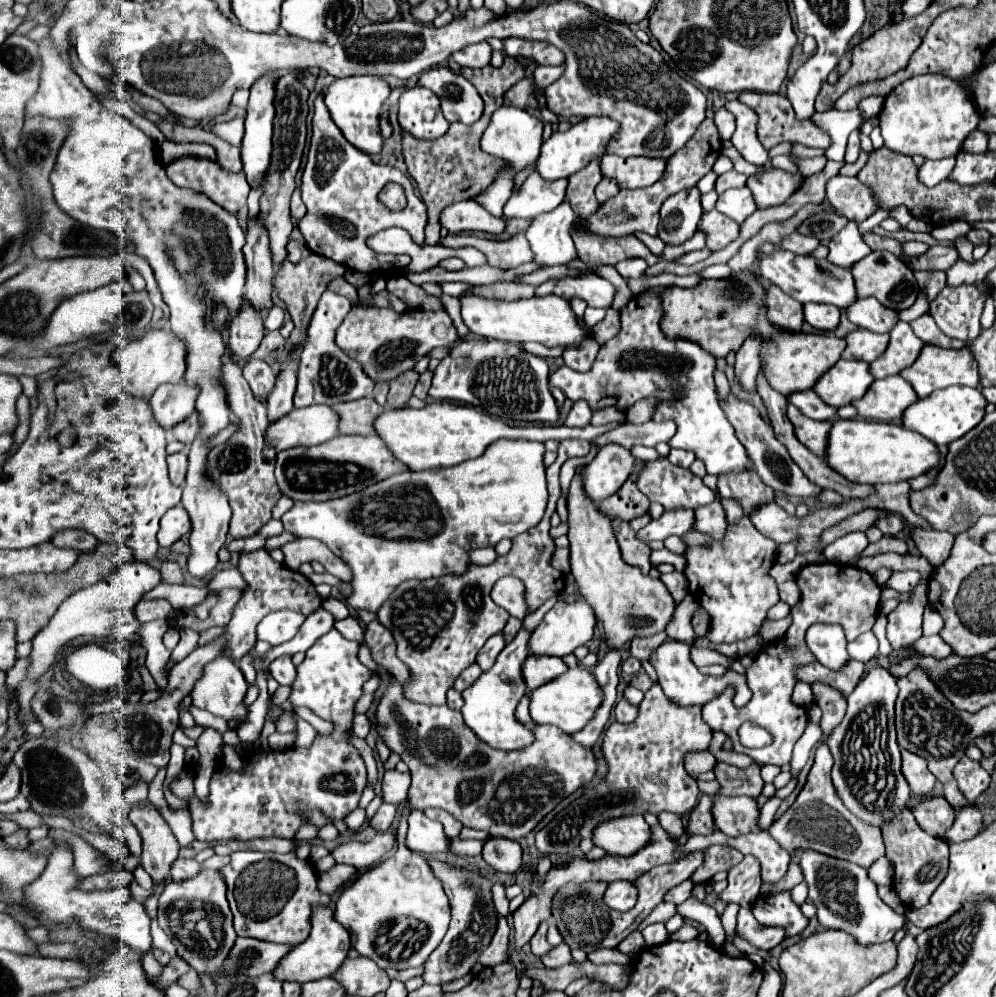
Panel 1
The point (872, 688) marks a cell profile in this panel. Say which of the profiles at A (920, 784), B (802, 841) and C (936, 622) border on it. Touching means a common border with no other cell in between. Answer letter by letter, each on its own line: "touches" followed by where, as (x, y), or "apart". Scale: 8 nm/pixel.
A: touches (902, 772)
B: touches (838, 793)
C: apart

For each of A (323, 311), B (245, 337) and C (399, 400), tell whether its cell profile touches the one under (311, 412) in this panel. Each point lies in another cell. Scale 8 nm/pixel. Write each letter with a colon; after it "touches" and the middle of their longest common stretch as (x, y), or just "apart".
A: touches (311, 405)
B: apart
C: apart

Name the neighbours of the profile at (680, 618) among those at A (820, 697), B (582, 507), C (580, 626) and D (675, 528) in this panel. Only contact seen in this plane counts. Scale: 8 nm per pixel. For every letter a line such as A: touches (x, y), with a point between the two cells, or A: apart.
A: apart
B: touches (671, 617)
C: apart
D: apart

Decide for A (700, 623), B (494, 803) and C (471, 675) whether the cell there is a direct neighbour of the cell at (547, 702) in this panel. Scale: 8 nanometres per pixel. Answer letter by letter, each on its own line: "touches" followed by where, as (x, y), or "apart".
A: apart
B: touches (555, 726)
C: apart

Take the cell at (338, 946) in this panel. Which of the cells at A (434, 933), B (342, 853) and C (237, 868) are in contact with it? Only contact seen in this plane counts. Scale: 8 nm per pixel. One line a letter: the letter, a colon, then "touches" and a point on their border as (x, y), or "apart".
A: touches (343, 928)
B: apart
C: touches (310, 922)

